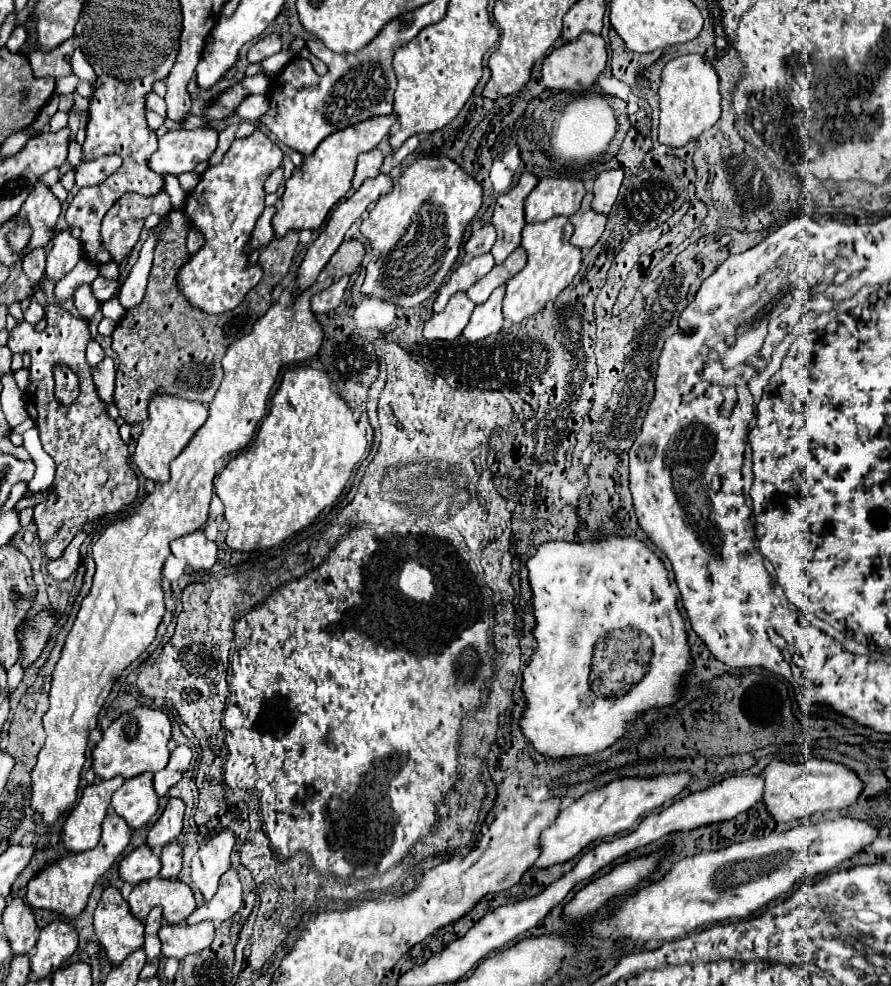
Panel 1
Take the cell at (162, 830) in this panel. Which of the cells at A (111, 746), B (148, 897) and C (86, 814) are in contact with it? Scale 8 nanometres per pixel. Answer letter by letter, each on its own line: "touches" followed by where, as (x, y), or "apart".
A: apart
B: apart
C: apart

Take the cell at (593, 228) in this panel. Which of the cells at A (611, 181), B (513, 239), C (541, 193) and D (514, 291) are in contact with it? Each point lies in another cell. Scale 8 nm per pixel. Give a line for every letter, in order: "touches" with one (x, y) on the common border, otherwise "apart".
A: touches (591, 203)
B: apart
C: touches (581, 201)
D: touches (572, 234)

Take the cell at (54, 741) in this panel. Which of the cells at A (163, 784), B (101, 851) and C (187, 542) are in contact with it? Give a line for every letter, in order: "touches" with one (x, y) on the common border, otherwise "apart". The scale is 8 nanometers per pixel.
A: apart
B: apart
C: touches (180, 536)

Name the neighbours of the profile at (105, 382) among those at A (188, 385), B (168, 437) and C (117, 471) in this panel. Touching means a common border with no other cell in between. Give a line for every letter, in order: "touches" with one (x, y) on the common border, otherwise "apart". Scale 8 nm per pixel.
A: touches (114, 385)
B: apart
C: touches (95, 387)

